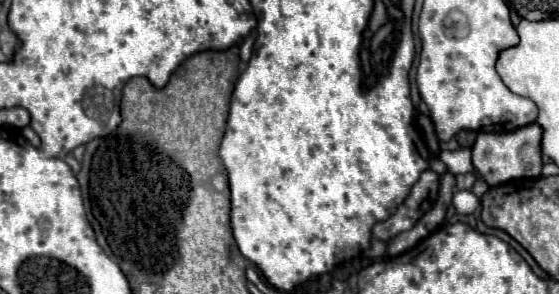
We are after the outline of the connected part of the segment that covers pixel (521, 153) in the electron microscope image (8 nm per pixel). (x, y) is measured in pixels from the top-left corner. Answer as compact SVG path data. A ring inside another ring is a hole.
M537 122L507 134L481 132L473 144L473 166L489 186L497 186L497 184L519 180L519 178L539 178L541 166L543 166L541 138L543 138L543 128Z

